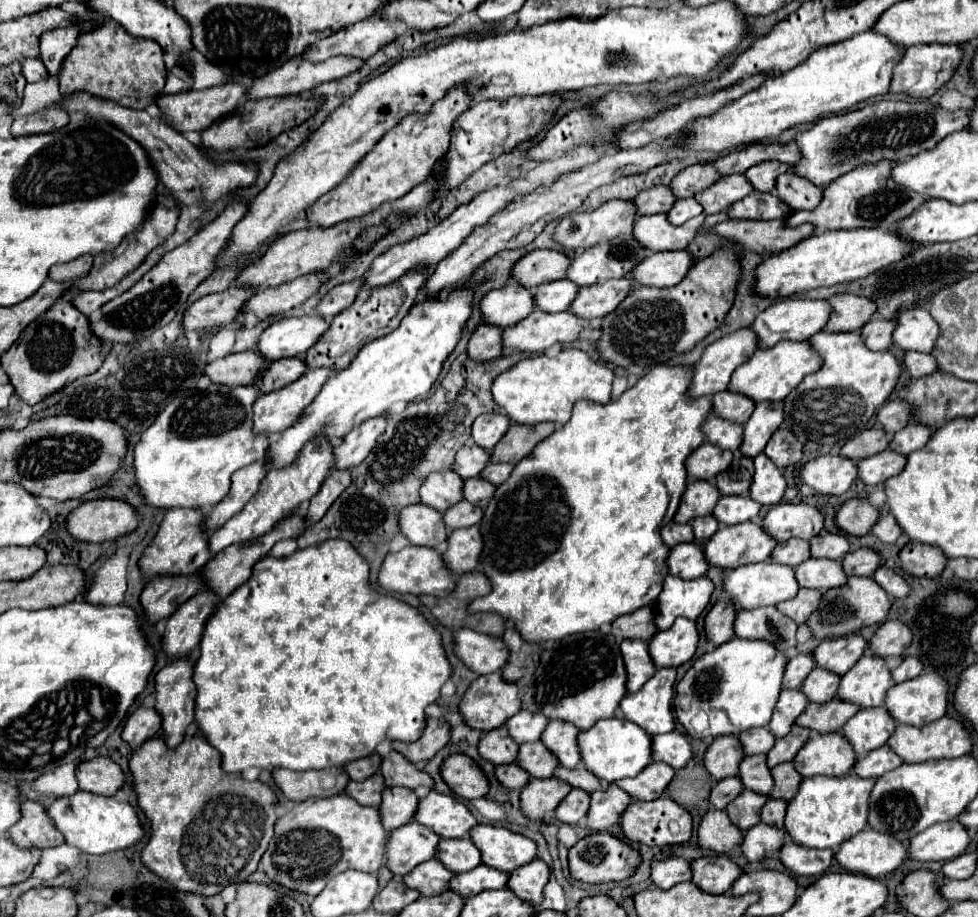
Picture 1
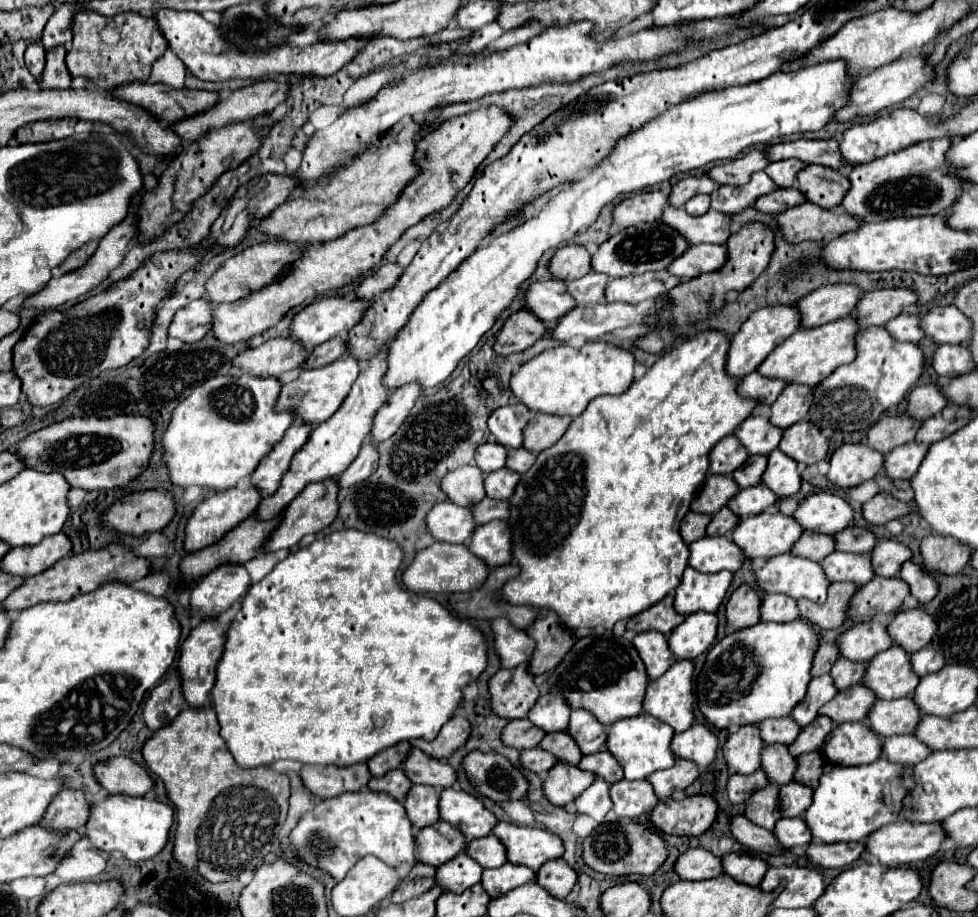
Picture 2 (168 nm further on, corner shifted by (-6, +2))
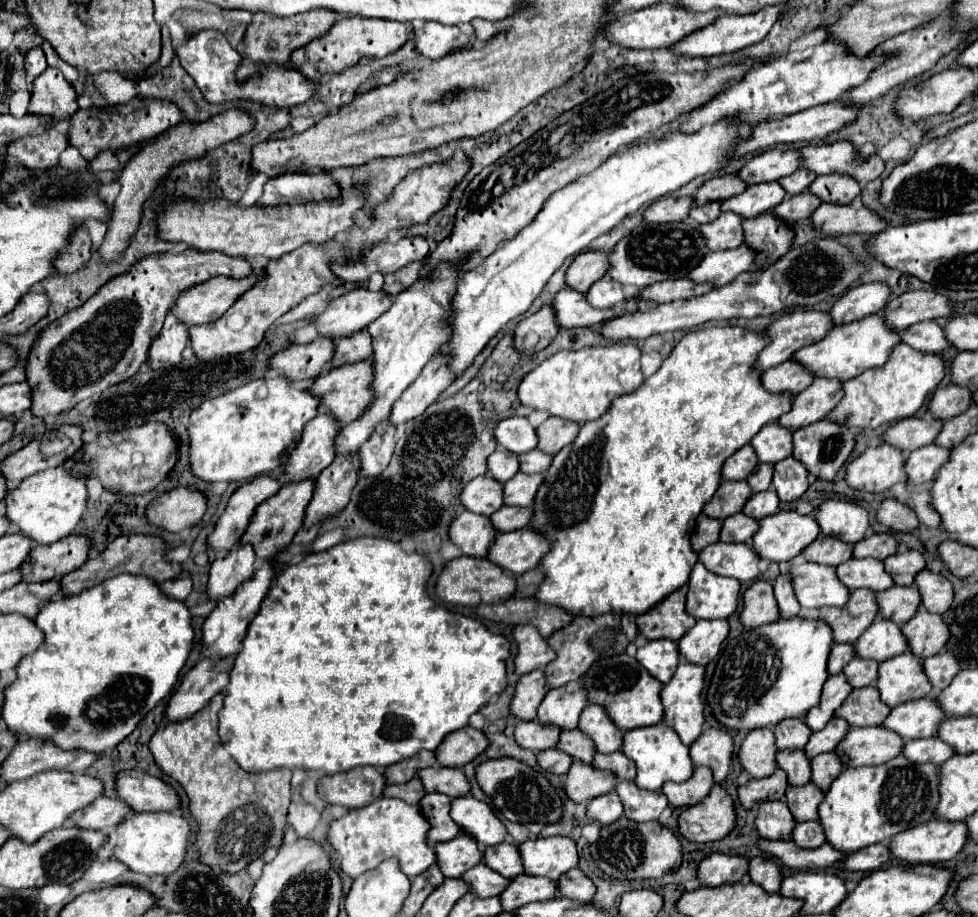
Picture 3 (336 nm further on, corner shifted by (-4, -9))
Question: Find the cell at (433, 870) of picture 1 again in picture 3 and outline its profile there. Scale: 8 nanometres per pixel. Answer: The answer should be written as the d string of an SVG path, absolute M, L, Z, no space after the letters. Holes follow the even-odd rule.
M484 863L468 869L462 875L464 881L470 883L470 891L480 895L480 897L492 897L492 895L500 895L506 887L508 887L508 879L502 877L500 873L488 869Z

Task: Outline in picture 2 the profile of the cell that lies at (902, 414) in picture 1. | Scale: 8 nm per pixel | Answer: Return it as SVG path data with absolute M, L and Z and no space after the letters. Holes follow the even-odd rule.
M916 386L912 388L910 396L908 396L908 406L906 406L906 414L912 416L912 418L918 418L920 422L938 414L948 402L944 398L942 402L942 394L938 390L938 386Z

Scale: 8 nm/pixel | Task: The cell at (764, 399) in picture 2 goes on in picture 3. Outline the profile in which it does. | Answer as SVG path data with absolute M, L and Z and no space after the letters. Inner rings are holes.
M792 359L768 369L762 375L762 381L764 381L764 387L772 393L792 391L794 395L798 395L814 381L814 375L810 373L810 369L806 369L804 365Z

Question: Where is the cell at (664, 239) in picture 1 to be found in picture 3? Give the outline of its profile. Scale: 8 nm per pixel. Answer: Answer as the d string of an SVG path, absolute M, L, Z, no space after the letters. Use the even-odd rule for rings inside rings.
M722 213L716 221L702 225L700 231L706 237L706 245L710 251L734 249L744 243L742 217L736 217L736 213Z

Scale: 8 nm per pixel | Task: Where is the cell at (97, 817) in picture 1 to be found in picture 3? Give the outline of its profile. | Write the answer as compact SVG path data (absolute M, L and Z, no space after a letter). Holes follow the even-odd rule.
M135 812L118 825L116 833L108 837L108 843L114 847L116 859L124 861L132 871L144 875L168 875L180 869L180 865L184 863L188 839L190 825L184 817L174 813Z

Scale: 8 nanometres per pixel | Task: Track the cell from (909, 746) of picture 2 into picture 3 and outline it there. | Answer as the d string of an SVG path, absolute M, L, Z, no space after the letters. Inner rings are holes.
M928 737L928 739L906 741L902 753L912 763L942 765L946 759L950 759L954 755L954 749L950 745L946 745L944 741L940 741L938 737Z

